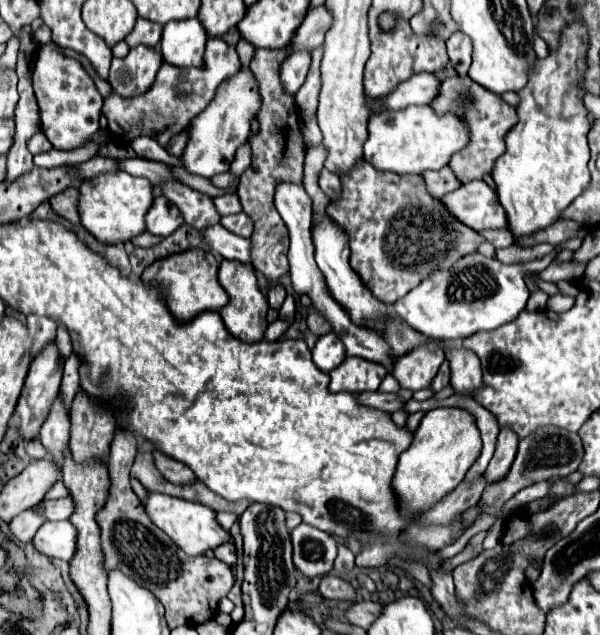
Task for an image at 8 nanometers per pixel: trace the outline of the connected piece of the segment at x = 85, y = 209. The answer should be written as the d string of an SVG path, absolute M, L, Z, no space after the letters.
M126 171L98 175L80 185L80 217L88 233L104 245L126 243L146 231L146 213L152 207L152 183L144 177L134 177Z

